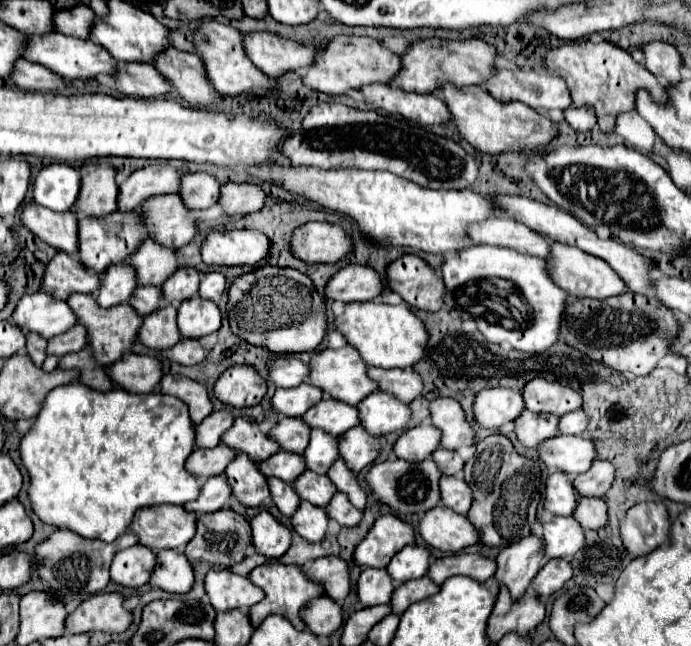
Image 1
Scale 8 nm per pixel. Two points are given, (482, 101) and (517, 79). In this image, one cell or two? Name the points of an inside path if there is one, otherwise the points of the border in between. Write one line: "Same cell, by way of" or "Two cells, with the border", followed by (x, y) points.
Two cells, with the border (482, 86), (484, 90), (487, 90), (498, 100), (504, 102), (523, 102), (538, 113), (545, 114), (557, 124)

